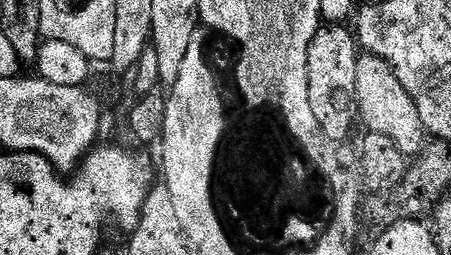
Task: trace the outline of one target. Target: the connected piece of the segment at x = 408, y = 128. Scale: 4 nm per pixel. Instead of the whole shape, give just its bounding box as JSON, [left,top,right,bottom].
[358,54,426,158]

